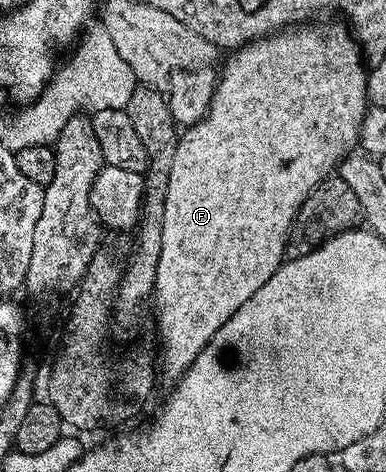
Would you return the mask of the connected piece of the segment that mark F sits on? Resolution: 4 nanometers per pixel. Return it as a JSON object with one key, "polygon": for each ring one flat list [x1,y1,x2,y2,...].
{"polygon":[[304,22,298,26,282,29,270,36,264,36,262,40,255,40,252,44,245,44,242,48,232,51,231,56,224,66,223,72,218,73,217,83,215,85,215,93,213,94,213,102,210,110,205,114,203,120,182,129,179,141,177,142,177,150,173,150,173,166,169,166,169,186,165,194,165,214,163,215,163,229,161,230,161,254,157,262,157,278,155,279,155,294,153,297,153,316,155,312,155,320,159,323,159,336,163,339,163,368,161,364,161,372,171,379,171,382,178,381,179,377,184,376,189,370,189,366,197,358,197,354,201,354,201,350,205,350,205,346,217,334,217,330,221,330,221,326,225,326,225,322,229,322,229,318,233,318,233,314,237,314,237,310,241,310,241,306,245,306,245,302,249,302,249,298,253,298,253,294,257,294,257,290,261,290,261,286,265,286,265,282,269,282,269,278,273,278,273,274,285,262,287,256,287,237,291,234,291,223,295,220,295,215,299,212,299,208,305,202,305,198,309,198,309,194,318,186,322,180,327,179,338,169,339,165,356,151,359,144,359,135,361,134,361,126,363,119,369,107,369,97,367,95,367,77,369,68,366,63,361,62,361,52,357,47,357,41,346,27,343,28,326,28,323,24,315,24]]}

